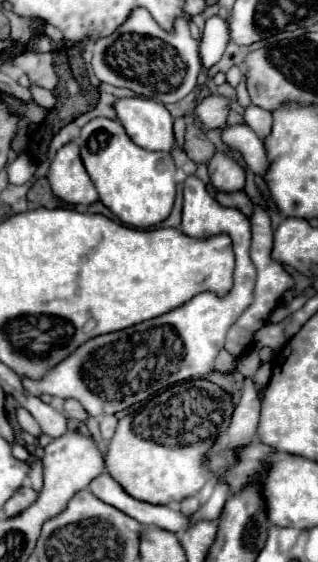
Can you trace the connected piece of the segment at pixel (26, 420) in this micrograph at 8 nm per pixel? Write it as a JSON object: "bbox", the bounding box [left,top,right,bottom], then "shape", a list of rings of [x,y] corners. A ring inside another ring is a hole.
{"bbox":[16,407,40,437],"shape":[[[18,407],[16,409],[16,419],[18,419],[18,423],[20,423],[20,427],[26,431],[26,433],[30,433],[30,435],[34,435],[34,437],[40,437],[40,427],[38,427],[38,423],[34,421],[34,417],[26,411],[26,409],[22,409],[22,407]]]}

